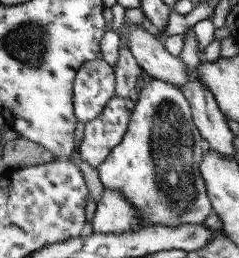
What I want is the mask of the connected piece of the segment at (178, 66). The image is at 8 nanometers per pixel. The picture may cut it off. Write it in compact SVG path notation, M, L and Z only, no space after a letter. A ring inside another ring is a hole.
M124 23L120 31L129 40L131 51L150 78L170 82L170 85L184 90L189 74L187 64L181 56L166 51L164 38L131 23Z

